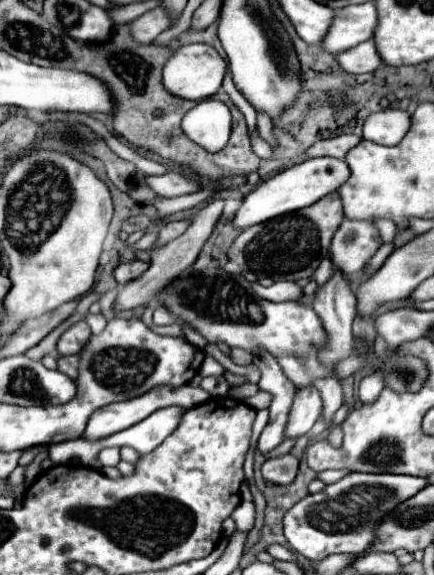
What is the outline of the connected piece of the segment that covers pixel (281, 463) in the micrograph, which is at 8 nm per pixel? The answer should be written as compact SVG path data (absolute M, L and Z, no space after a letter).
M282 455L276 459L268 459L262 465L262 475L268 483L288 485L294 481L298 473L298 459L294 455Z

